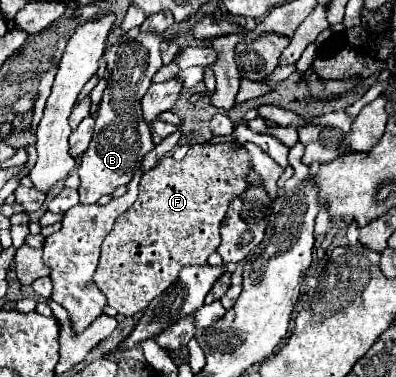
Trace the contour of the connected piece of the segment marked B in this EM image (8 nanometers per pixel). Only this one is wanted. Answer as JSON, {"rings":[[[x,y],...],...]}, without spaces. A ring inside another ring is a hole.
{"rings":[[[132,28],[128,34],[122,36],[122,40],[118,40],[104,54],[108,62],[108,70],[106,70],[108,88],[104,90],[98,108],[92,142],[88,150],[82,154],[78,164],[78,176],[80,176],[78,192],[82,204],[94,204],[98,202],[100,196],[112,194],[118,186],[126,186],[132,180],[134,172],[140,168],[144,154],[154,148],[152,128],[142,118],[140,100],[150,88],[152,76],[162,66],[160,42],[162,42],[160,34]]]}

